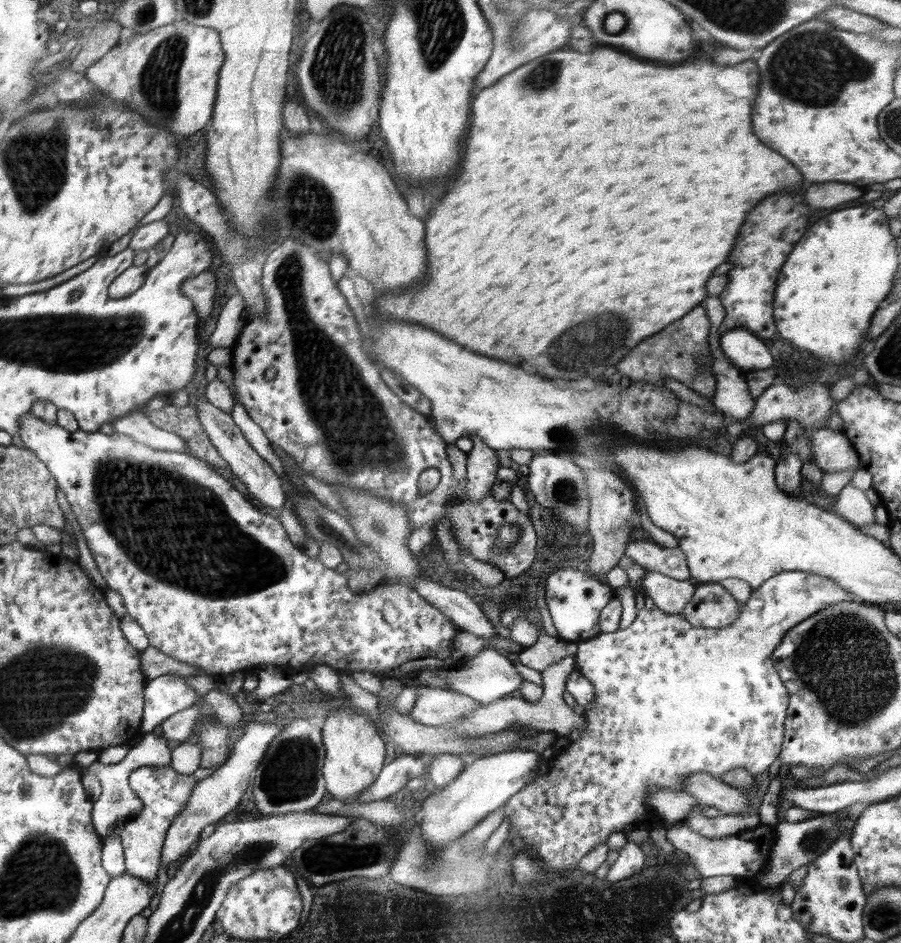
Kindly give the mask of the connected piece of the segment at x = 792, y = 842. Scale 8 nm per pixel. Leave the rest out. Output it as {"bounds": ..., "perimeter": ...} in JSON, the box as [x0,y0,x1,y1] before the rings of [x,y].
{"bounds":[756,812,859,888],"perimeter":[[[838,812],[822,814],[817,818],[794,823],[780,820],[774,828],[775,844],[771,851],[767,870],[756,880],[757,888],[779,887],[790,875],[790,872],[818,859],[826,850],[830,849],[830,846],[834,845],[834,842],[839,840],[839,837],[848,835],[848,838],[852,838],[852,830],[857,822],[859,819],[854,818],[852,814],[848,813],[846,817],[840,817]]]}

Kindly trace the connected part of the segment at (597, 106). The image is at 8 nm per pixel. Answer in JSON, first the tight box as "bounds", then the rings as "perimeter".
{"bounds":[369,48,804,380],"perimeter":[[[598,48],[598,50],[592,50],[592,52],[586,52],[586,54],[582,54],[582,52],[564,52],[564,50],[556,50],[556,52],[554,52],[554,51],[552,51],[552,52],[549,52],[549,53],[546,53],[546,54],[545,54],[545,55],[544,55],[544,56],[542,56],[542,58],[538,58],[538,60],[531,60],[531,61],[530,61],[530,62],[528,62],[528,64],[524,64],[524,66],[520,66],[520,68],[516,68],[516,70],[514,70],[514,72],[510,72],[510,74],[506,74],[506,76],[504,76],[504,78],[502,78],[502,80],[499,80],[499,81],[498,81],[498,82],[495,82],[495,83],[494,83],[494,84],[492,84],[492,85],[490,85],[490,86],[489,86],[489,87],[488,87],[488,88],[483,88],[483,89],[482,89],[482,88],[479,88],[479,89],[478,89],[478,90],[477,90],[477,91],[476,91],[476,92],[475,92],[475,93],[474,93],[474,95],[473,95],[473,97],[472,97],[472,99],[471,99],[471,107],[472,107],[472,111],[471,111],[471,112],[472,112],[472,128],[470,128],[470,136],[466,136],[466,152],[464,152],[464,160],[462,160],[462,164],[460,164],[460,170],[458,170],[458,176],[456,176],[456,180],[452,180],[452,184],[450,184],[450,186],[448,186],[448,190],[446,190],[446,196],[444,196],[444,198],[442,198],[442,202],[440,202],[440,204],[438,204],[438,206],[436,206],[436,208],[434,208],[434,210],[432,210],[432,214],[430,214],[430,218],[428,218],[428,220],[426,220],[426,246],[428,246],[428,260],[430,260],[430,272],[428,272],[428,278],[426,278],[426,282],[424,282],[424,284],[422,284],[422,286],[420,286],[420,288],[414,288],[414,290],[404,290],[404,292],[396,292],[396,294],[386,294],[386,296],[382,296],[382,294],[377,294],[377,293],[376,293],[376,300],[375,300],[375,301],[374,301],[374,303],[373,303],[373,305],[372,305],[372,307],[370,307],[370,308],[369,308],[369,309],[373,309],[373,312],[374,312],[374,313],[376,313],[376,315],[380,315],[380,319],[394,319],[394,318],[398,318],[398,320],[410,320],[410,322],[418,322],[418,324],[424,324],[424,326],[430,326],[430,328],[434,328],[434,330],[436,330],[436,332],[440,332],[440,334],[442,334],[442,336],[446,336],[446,338],[450,338],[450,340],[454,340],[454,342],[458,342],[458,344],[462,344],[462,346],[466,346],[466,348],[470,348],[470,350],[474,350],[474,352],[478,352],[478,354],[484,354],[484,356],[496,356],[496,358],[518,358],[518,360],[526,360],[526,362],[530,362],[530,364],[532,364],[532,366],[534,366],[534,368],[536,368],[536,370],[540,370],[540,372],[542,372],[542,376],[544,376],[544,374],[546,374],[546,376],[554,376],[554,378],[566,378],[566,380],[576,380],[576,376],[582,376],[582,378],[584,378],[584,376],[586,376],[586,377],[588,377],[588,376],[600,376],[600,375],[602,375],[602,374],[603,374],[603,373],[604,373],[604,372],[605,372],[605,371],[606,371],[606,370],[607,370],[607,369],[608,369],[608,368],[610,368],[610,367],[612,367],[612,366],[616,366],[616,364],[617,364],[617,362],[618,362],[618,361],[620,361],[620,360],[621,360],[621,359],[622,359],[622,358],[625,358],[625,357],[626,357],[626,356],[627,356],[627,354],[628,354],[628,352],[630,352],[630,350],[632,350],[632,348],[634,348],[634,347],[635,347],[635,346],[636,346],[636,345],[637,345],[637,344],[638,344],[638,343],[640,343],[640,342],[642,342],[642,340],[644,340],[644,339],[645,339],[645,338],[646,338],[646,337],[649,337],[649,336],[652,336],[652,335],[653,335],[653,334],[656,334],[656,333],[657,333],[657,332],[660,332],[660,331],[661,331],[661,330],[662,330],[662,329],[663,329],[663,328],[666,328],[666,326],[668,326],[668,324],[672,324],[672,322],[674,322],[674,321],[675,321],[675,320],[678,320],[678,319],[679,319],[679,318],[682,318],[682,316],[684,316],[684,314],[686,314],[686,312],[690,312],[690,310],[692,310],[692,308],[694,308],[694,306],[696,306],[696,304],[701,304],[701,302],[702,302],[702,300],[704,300],[704,298],[706,298],[706,296],[708,296],[708,294],[706,294],[706,282],[708,282],[708,278],[710,278],[710,276],[712,276],[712,274],[714,274],[714,270],[716,270],[716,268],[718,268],[718,266],[720,266],[720,264],[724,264],[724,262],[726,262],[726,256],[728,256],[728,254],[730,254],[730,250],[732,250],[732,248],[734,248],[734,242],[736,242],[736,236],[738,236],[738,232],[740,232],[740,226],[742,226],[742,224],[744,224],[744,218],[746,218],[746,214],[748,214],[748,212],[750,212],[750,210],[752,210],[752,208],[754,208],[754,206],[756,206],[756,204],[758,204],[758,202],[762,202],[762,200],[764,200],[764,198],[768,198],[768,196],[774,196],[774,194],[778,194],[778,192],[790,192],[790,190],[792,190],[792,192],[804,192],[804,178],[802,178],[802,174],[800,174],[800,172],[798,172],[798,170],[796,170],[796,168],[794,168],[794,166],[792,166],[792,164],[790,164],[790,162],[788,162],[788,160],[786,160],[786,158],[782,158],[782,156],[780,156],[780,154],[778,154],[778,152],[774,152],[774,150],[772,150],[772,148],[768,148],[768,146],[764,146],[764,144],[762,144],[762,142],[760,142],[760,140],[758,140],[758,138],[756,138],[756,136],[754,136],[754,134],[752,134],[752,124],[750,124],[750,112],[752,112],[752,108],[754,108],[754,96],[758,96],[758,64],[754,64],[754,62],[752,62],[752,60],[748,60],[748,62],[740,62],[740,64],[736,64],[736,66],[728,66],[728,64],[714,64],[714,60],[710,60],[710,58],[706,58],[706,56],[700,56],[700,54],[696,54],[696,56],[692,56],[692,58],[690,58],[690,60],[686,60],[686,62],[680,62],[680,64],[676,64],[676,66],[658,66],[658,64],[648,64],[648,62],[640,62],[640,60],[636,60],[636,58],[632,58],[632,56],[628,56],[628,54],[622,54],[622,52],[616,52],[616,50],[612,50],[612,48]]]}

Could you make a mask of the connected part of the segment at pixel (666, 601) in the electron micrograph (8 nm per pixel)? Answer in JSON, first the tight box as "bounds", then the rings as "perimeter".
{"bounds":[642,570,695,615],"perimeter":[[[646,570],[642,578],[642,592],[652,598],[660,610],[680,615],[684,606],[690,602],[695,587],[687,580],[670,578],[660,572]]]}

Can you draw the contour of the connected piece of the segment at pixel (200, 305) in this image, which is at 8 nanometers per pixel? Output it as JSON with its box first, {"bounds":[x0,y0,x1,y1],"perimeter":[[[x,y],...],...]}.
{"bounds":[180,270,217,323],"perimeter":[[[209,270],[202,271],[202,273],[192,277],[186,277],[180,283],[180,292],[188,300],[192,300],[194,312],[207,323],[214,308],[215,298],[217,297],[217,284],[216,275]]]}

